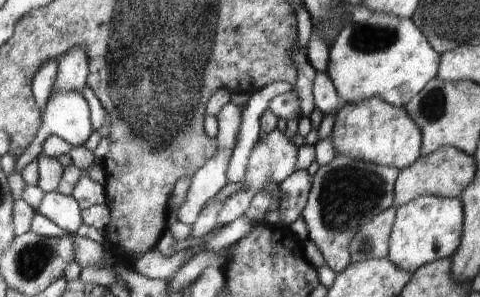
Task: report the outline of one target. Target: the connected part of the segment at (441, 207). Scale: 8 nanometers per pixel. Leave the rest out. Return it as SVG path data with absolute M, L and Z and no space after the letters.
M421 196L396 208L387 256L408 272L428 263L450 258L461 243L464 207L459 198Z

